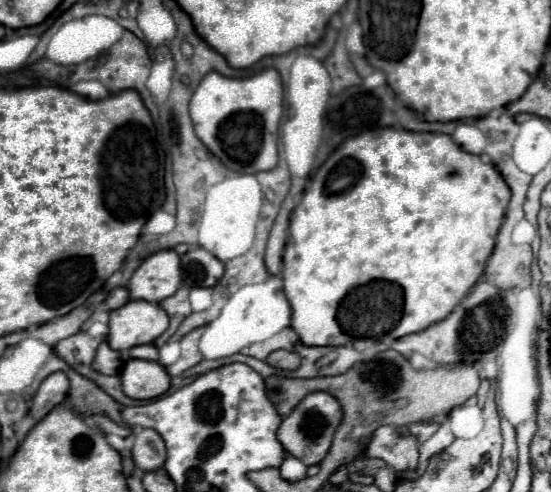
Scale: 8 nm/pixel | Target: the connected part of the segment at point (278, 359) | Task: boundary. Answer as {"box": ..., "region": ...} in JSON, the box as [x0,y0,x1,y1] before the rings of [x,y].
{"box":[266,349,300,371],"region":[[[280,349],[278,353],[270,353],[266,363],[276,367],[276,369],[282,369],[282,371],[294,371],[294,369],[300,367],[300,357],[296,353],[292,353],[292,351]]]}

